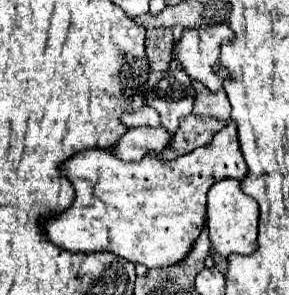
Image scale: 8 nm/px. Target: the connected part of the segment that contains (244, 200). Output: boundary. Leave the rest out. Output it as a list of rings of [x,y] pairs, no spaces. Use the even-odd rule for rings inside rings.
[[[222,179],[208,191],[206,225],[210,229],[212,247],[220,255],[228,257],[230,253],[252,253],[256,249],[258,233],[258,203],[250,195],[244,195],[236,179]]]

